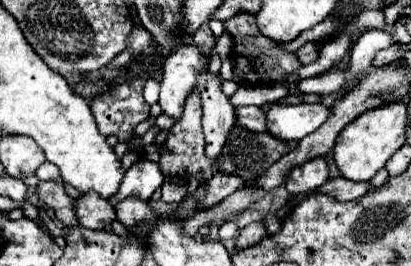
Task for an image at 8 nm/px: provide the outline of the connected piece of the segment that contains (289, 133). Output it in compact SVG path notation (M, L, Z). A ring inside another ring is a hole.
M273 103L267 111L267 133L281 141L301 141L305 135L313 133L329 117L329 109L319 103L299 103L281 105Z

